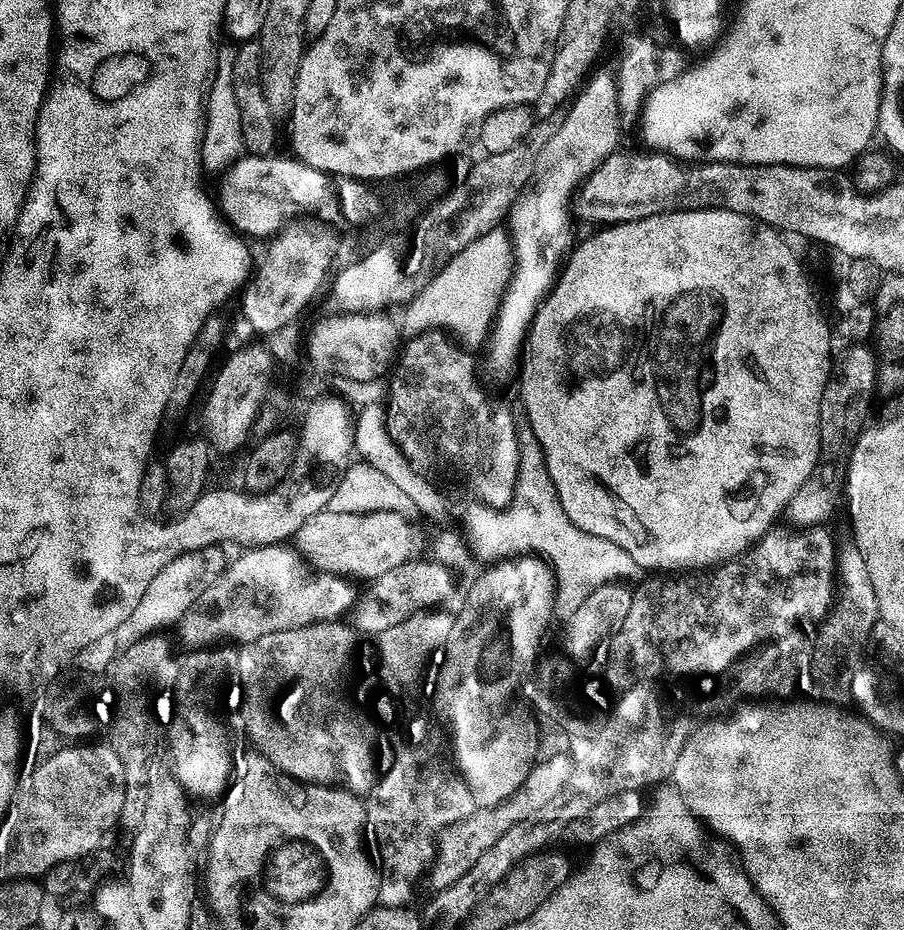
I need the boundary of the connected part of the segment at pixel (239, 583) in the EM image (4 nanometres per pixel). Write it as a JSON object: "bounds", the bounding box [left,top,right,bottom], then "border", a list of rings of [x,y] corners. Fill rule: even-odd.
{"bounds":[179,543,356,650],"border":[[[279,543],[266,544],[262,548],[249,547],[241,551],[244,553],[236,561],[233,559],[227,565],[217,580],[179,618],[180,640],[185,644],[185,649],[208,650],[216,646],[219,640],[236,640],[237,645],[249,644],[258,638],[266,638],[266,634],[278,634],[278,630],[294,630],[298,626],[331,621],[339,617],[336,615],[344,607],[345,611],[353,603],[356,592],[345,577],[313,574],[301,553],[286,547],[290,546]]]}

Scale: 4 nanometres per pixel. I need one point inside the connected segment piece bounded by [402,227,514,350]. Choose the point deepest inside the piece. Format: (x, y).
(462, 300)

